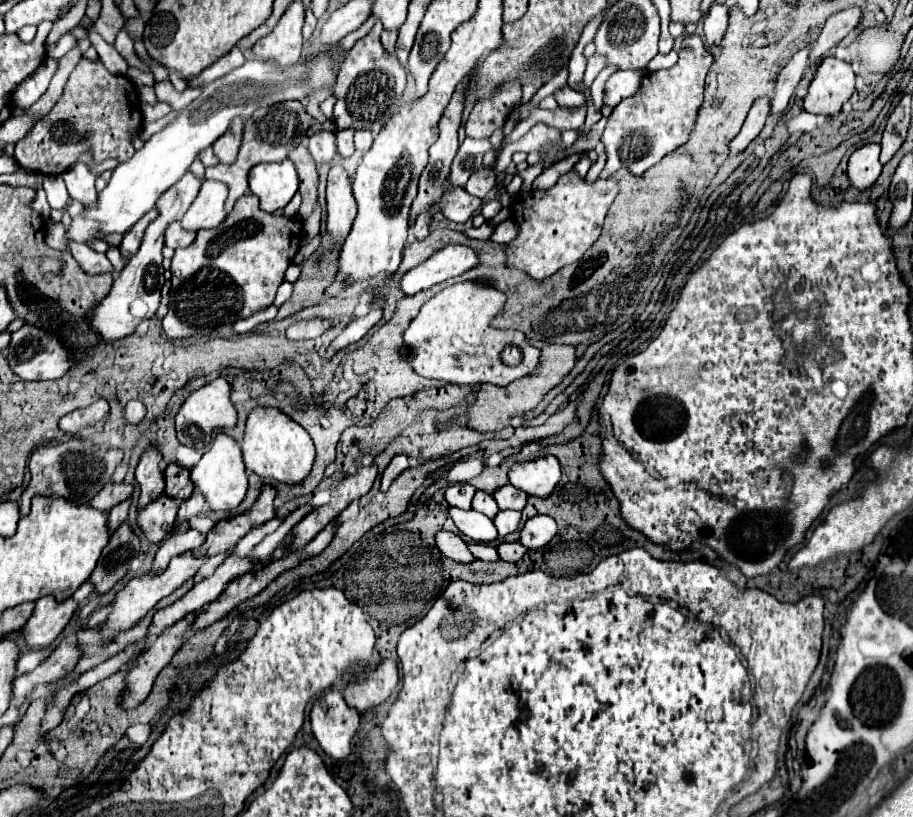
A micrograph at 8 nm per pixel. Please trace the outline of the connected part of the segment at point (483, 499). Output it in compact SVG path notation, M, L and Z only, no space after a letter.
M477 491L475 493L475 497L473 497L473 509L479 511L479 513L483 513L483 515L487 515L487 517L491 517L491 519L499 513L499 507L497 507L493 495L489 495L485 491Z

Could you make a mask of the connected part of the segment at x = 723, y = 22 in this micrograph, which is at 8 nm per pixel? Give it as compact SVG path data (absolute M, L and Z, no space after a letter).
M713 3L709 13L703 19L703 39L707 47L719 45L725 31L727 31L727 17L729 17L729 9L727 5L719 5Z

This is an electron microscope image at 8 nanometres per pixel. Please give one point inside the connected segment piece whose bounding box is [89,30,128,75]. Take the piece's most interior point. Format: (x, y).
(113, 61)

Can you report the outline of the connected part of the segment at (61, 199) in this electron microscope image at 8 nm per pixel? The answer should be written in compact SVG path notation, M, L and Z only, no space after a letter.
M46 175L43 181L43 189L52 209L63 210L70 198L62 178L62 175Z

